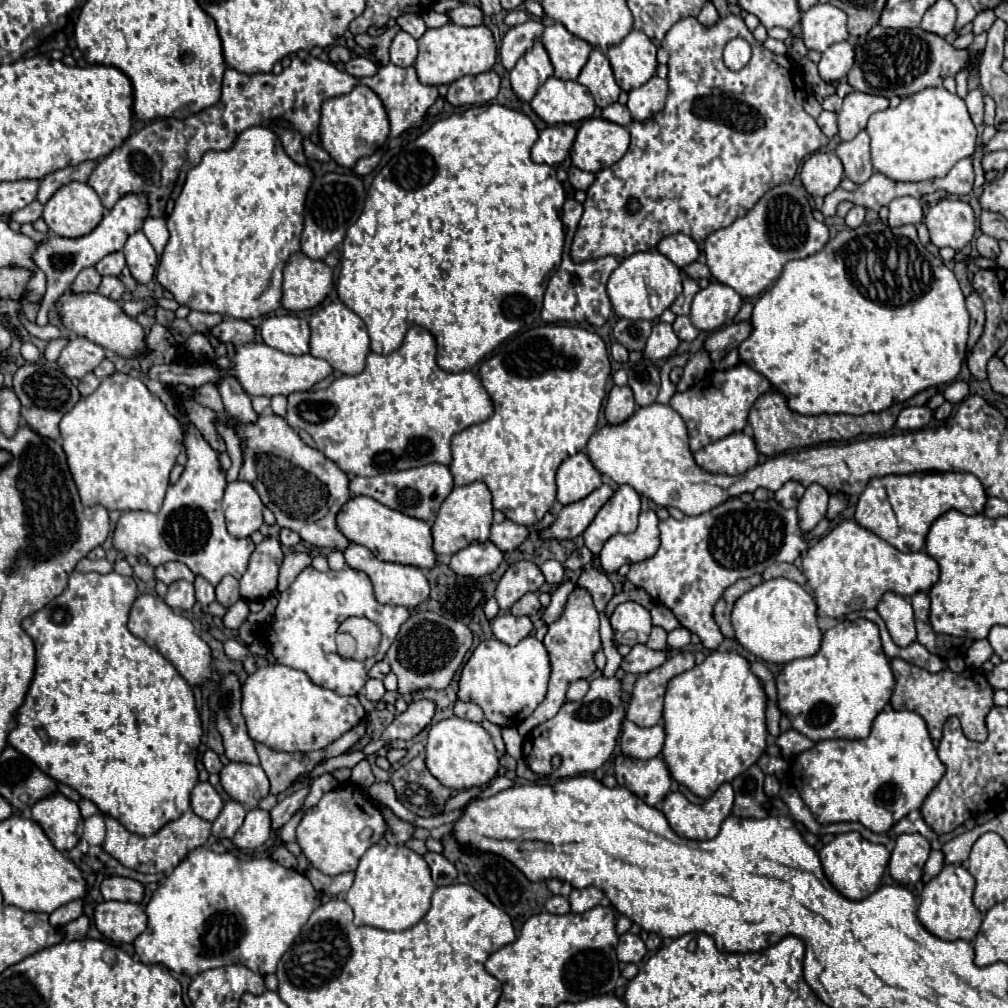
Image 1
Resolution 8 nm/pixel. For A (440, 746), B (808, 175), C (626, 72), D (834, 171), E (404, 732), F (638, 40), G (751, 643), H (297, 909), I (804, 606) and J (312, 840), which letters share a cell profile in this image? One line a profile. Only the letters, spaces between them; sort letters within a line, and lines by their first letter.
A
B D
C F
E
G I
H
J

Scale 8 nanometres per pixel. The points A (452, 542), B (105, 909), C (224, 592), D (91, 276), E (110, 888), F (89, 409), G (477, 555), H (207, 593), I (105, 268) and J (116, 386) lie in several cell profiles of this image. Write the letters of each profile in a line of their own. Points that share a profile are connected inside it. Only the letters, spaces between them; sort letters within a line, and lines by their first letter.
A
B
C
D
E
F J
G
H
I

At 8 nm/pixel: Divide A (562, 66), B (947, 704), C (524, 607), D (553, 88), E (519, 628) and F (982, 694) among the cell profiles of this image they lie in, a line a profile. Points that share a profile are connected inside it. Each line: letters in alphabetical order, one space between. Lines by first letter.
A
B F
C
D
E

